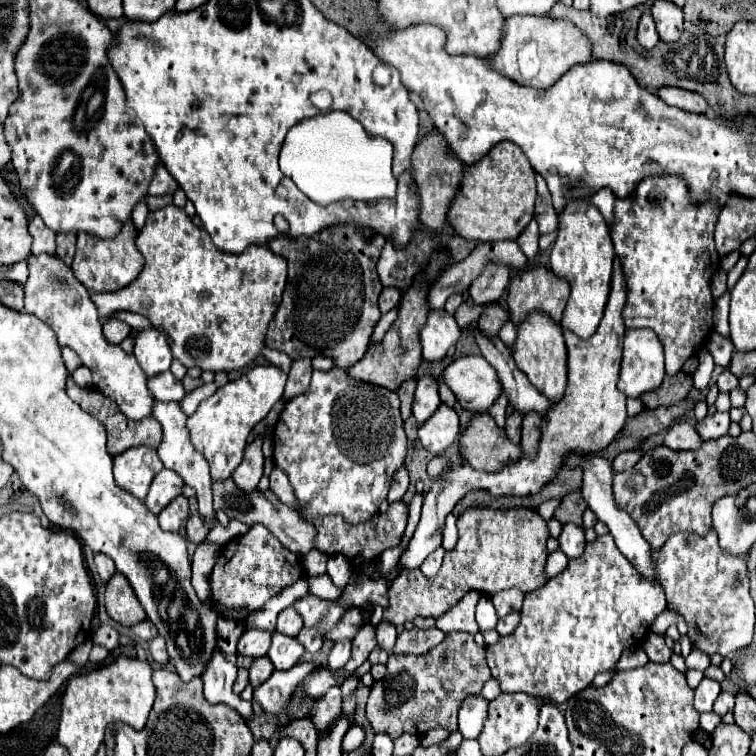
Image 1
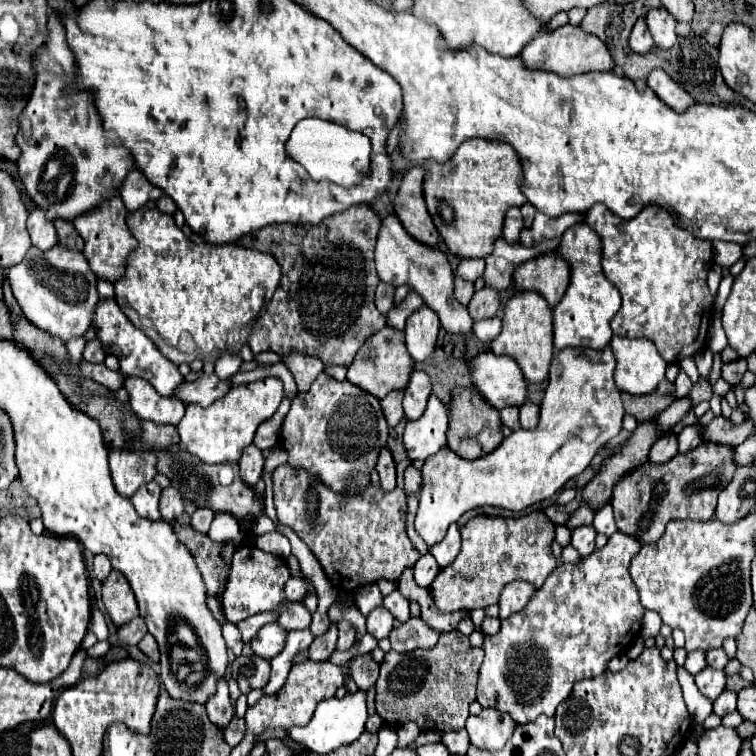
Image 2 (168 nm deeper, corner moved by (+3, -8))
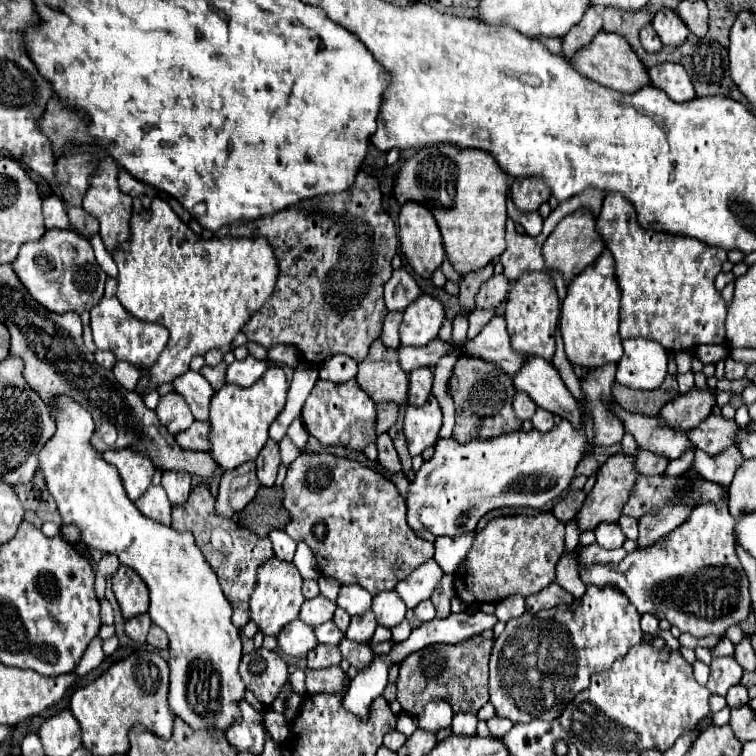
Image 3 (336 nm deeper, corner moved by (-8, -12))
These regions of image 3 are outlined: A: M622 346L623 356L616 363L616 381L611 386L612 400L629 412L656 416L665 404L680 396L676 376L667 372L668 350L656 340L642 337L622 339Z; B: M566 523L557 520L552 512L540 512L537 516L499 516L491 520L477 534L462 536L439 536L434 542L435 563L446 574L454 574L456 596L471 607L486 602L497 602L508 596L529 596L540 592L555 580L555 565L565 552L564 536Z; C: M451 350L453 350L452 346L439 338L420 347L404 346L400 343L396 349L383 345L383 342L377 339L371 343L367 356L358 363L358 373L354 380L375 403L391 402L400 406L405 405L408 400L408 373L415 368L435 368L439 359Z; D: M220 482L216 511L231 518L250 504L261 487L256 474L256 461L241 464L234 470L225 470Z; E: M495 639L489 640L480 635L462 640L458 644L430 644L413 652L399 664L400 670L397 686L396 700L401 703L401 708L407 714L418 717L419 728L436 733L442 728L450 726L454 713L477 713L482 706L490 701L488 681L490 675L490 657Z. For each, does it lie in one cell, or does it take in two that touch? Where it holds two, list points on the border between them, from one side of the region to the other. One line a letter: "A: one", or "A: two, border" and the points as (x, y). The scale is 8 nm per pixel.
A: two, border (668, 374), (656, 388), (650, 390), (628, 387), (615, 381)
B: two, border (475, 534), (466, 556), (454, 573)
C: two, border (396, 348), (398, 363), (408, 372)
D: one
E: two, border (454, 712), (444, 699), (432, 699), (422, 708), (418, 717)

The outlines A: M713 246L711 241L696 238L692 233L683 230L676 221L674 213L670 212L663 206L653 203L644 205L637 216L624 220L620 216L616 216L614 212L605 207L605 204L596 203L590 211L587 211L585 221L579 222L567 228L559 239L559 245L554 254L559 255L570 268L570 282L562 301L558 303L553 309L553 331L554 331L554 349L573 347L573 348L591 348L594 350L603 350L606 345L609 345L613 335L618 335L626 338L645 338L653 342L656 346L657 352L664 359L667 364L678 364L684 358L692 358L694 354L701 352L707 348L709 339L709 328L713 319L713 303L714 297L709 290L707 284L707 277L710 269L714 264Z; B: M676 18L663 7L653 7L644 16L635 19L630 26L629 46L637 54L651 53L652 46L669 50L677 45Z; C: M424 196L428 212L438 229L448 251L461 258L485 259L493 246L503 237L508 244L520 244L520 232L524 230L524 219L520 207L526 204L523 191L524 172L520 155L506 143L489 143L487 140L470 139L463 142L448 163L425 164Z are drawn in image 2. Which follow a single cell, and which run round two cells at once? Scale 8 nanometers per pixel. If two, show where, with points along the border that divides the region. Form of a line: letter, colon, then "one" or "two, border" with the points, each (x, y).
A: two, border (585, 220), (601, 240), (603, 274), (620, 297), (620, 307), (610, 321), (613, 334)
B: two, border (644, 16), (645, 23), (655, 44)
C: two, border (518, 209), (512, 207), (506, 213), (503, 222), (503, 236)

